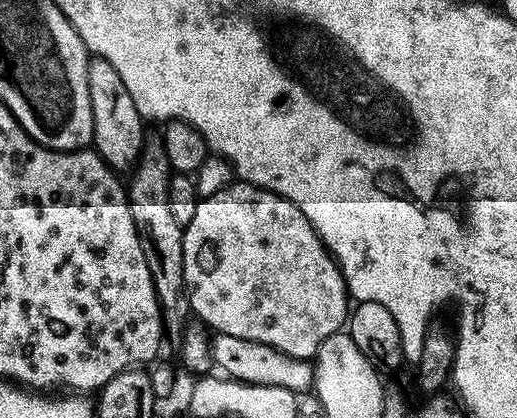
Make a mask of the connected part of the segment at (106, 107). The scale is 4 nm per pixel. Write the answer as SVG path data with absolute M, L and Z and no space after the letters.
M100 57L88 60L89 103L93 111L93 148L102 157L104 163L116 171L134 170L140 153L145 148L143 125L145 118L137 111L137 103L129 96L117 67Z

